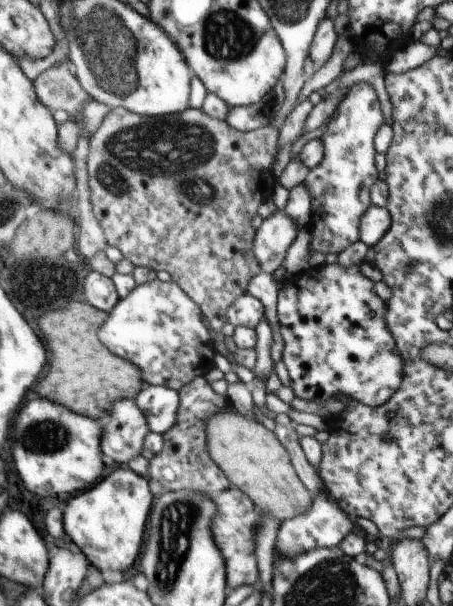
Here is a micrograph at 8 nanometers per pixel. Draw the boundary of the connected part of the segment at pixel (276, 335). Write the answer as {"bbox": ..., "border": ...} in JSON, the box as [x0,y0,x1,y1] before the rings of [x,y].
{"bbox":[248,273,284,361],"border":[[[259,273],[256,277],[250,279],[248,283],[248,294],[253,295],[264,306],[266,321],[272,329],[272,347],[270,355],[272,361],[280,360],[282,357],[283,343],[280,333],[280,324],[277,316],[277,299],[278,293],[284,284],[284,280],[276,279],[274,273]]]}

